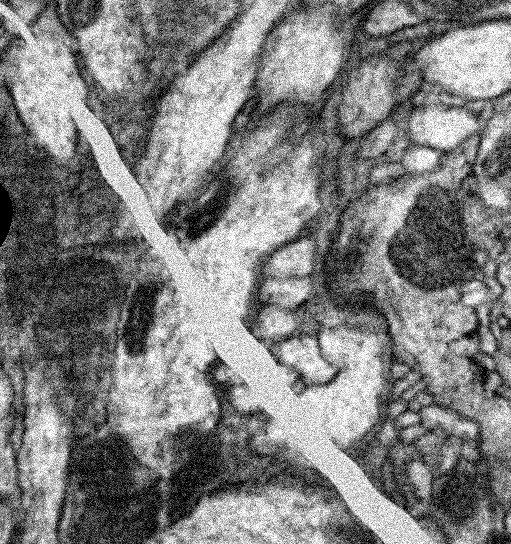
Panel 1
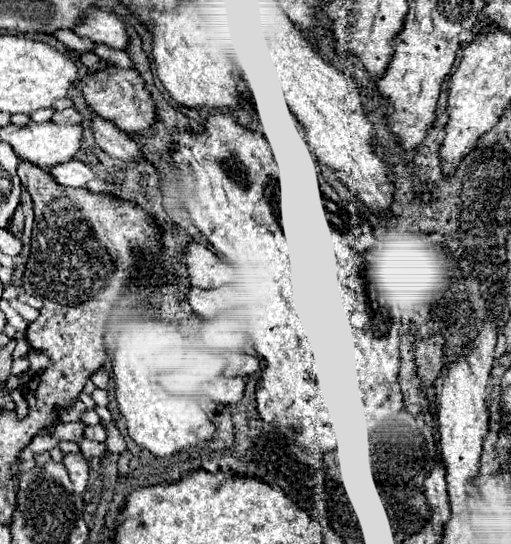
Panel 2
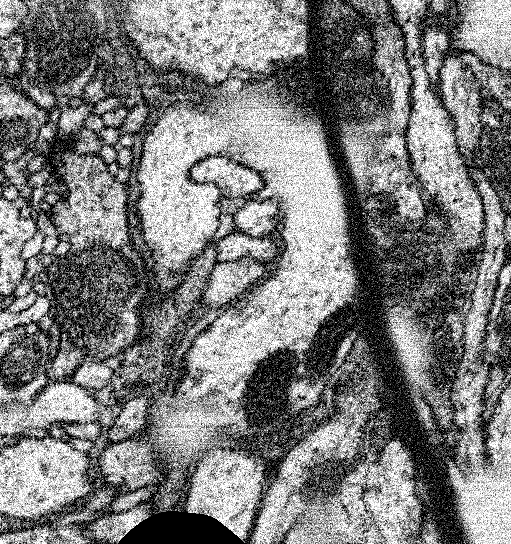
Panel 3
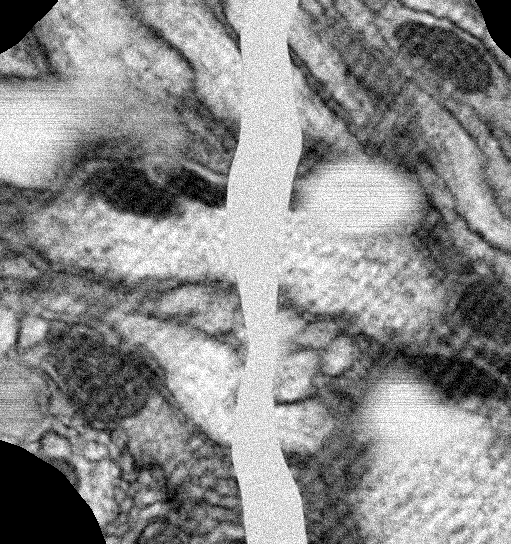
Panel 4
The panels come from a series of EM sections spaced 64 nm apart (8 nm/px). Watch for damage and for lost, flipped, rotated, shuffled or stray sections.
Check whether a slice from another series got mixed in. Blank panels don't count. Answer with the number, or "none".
none

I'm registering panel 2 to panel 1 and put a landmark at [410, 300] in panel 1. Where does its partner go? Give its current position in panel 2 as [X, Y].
[93, 315]

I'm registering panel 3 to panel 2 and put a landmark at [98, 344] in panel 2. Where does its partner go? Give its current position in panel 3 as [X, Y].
[130, 203]

